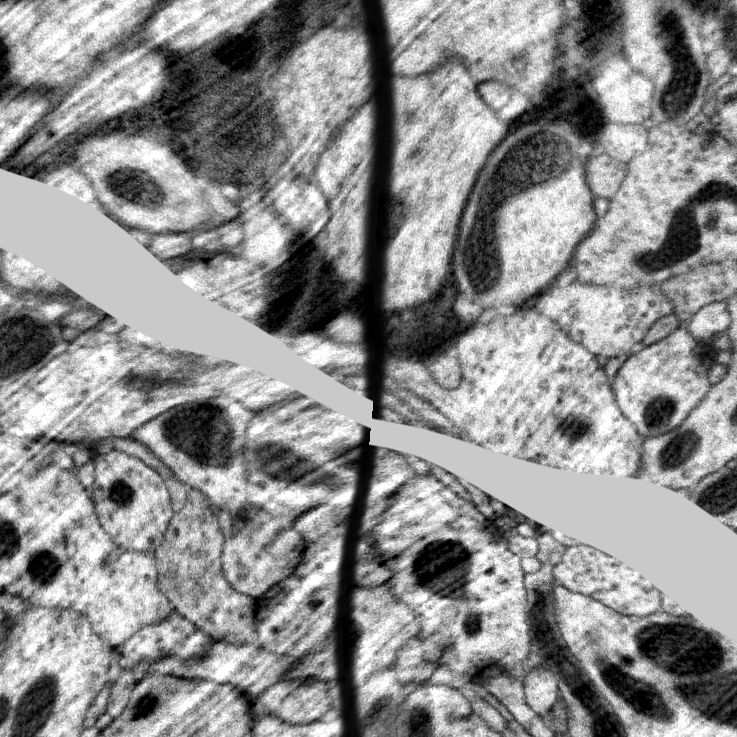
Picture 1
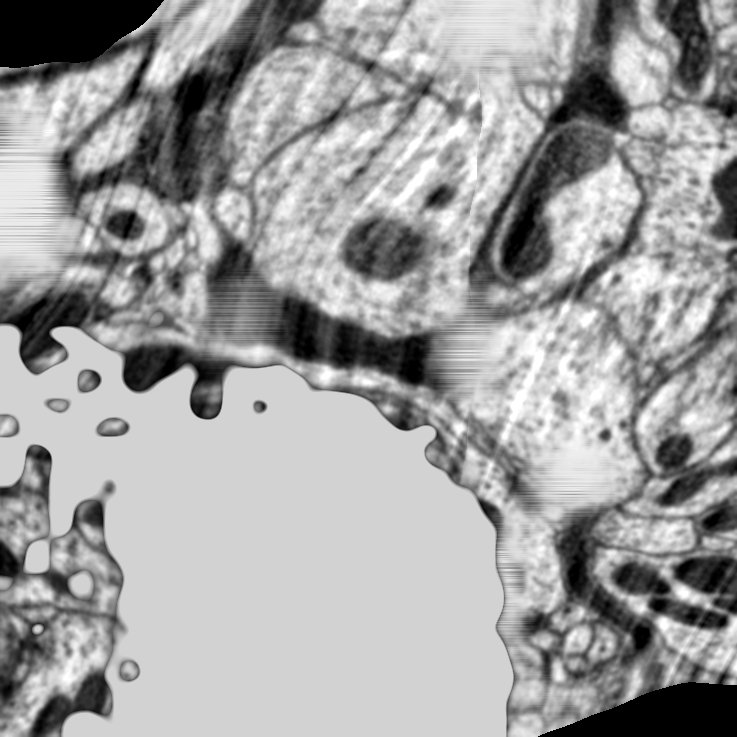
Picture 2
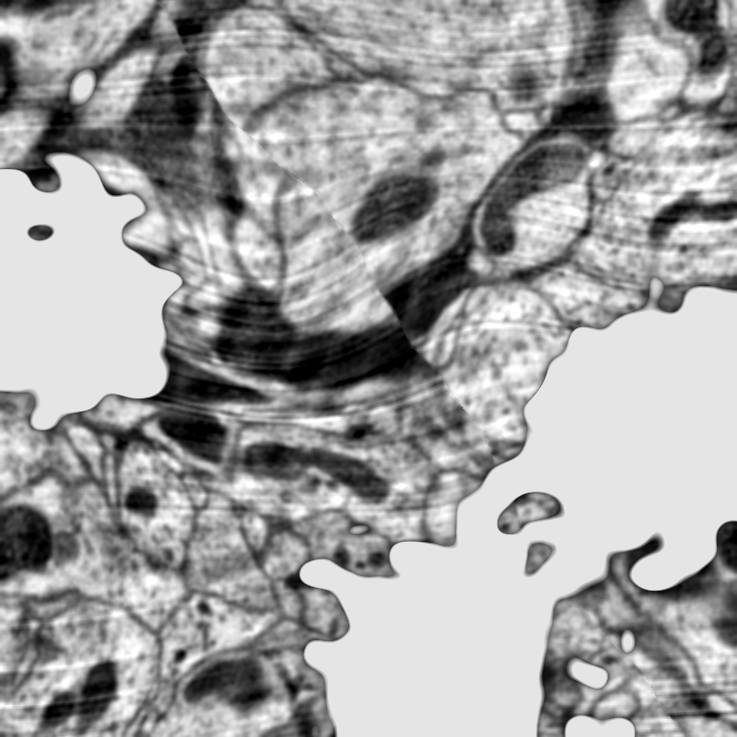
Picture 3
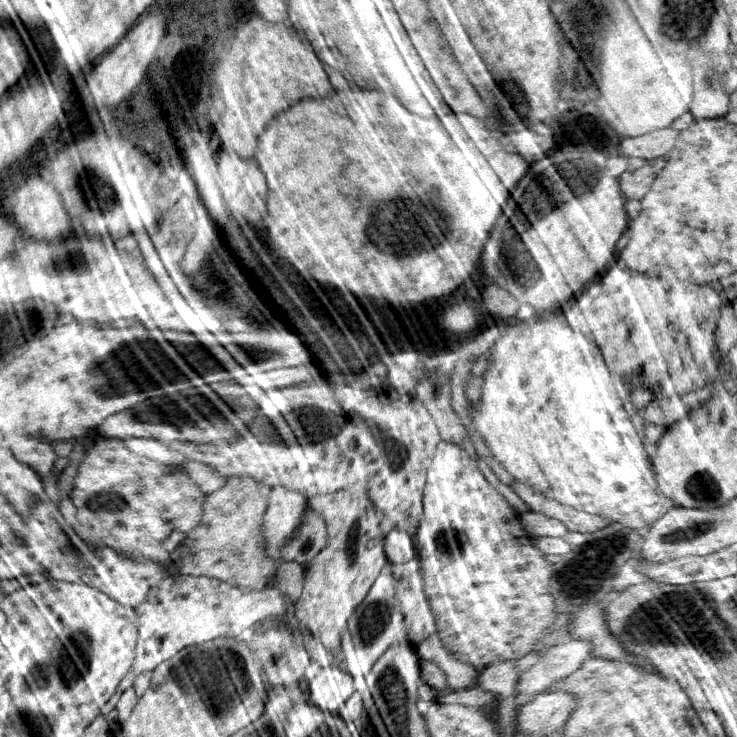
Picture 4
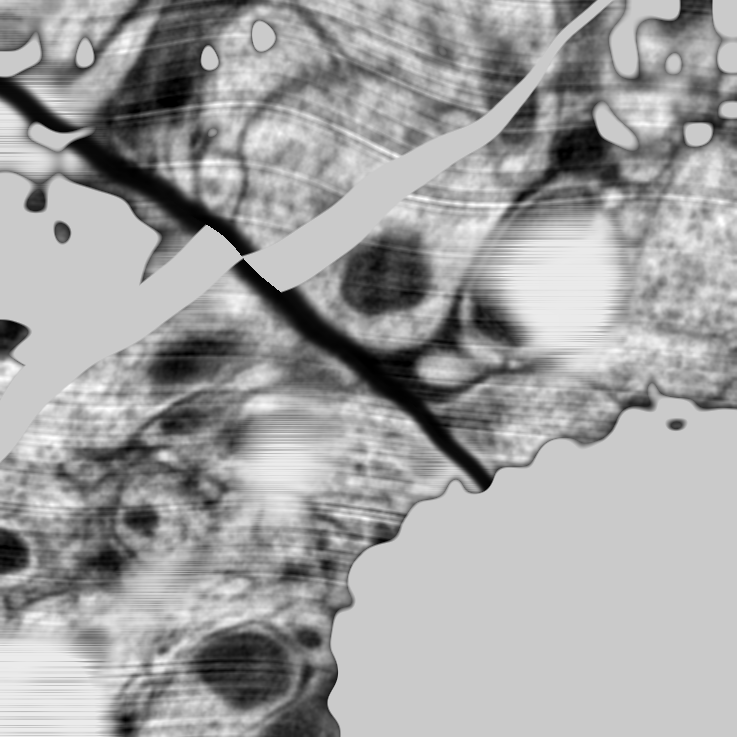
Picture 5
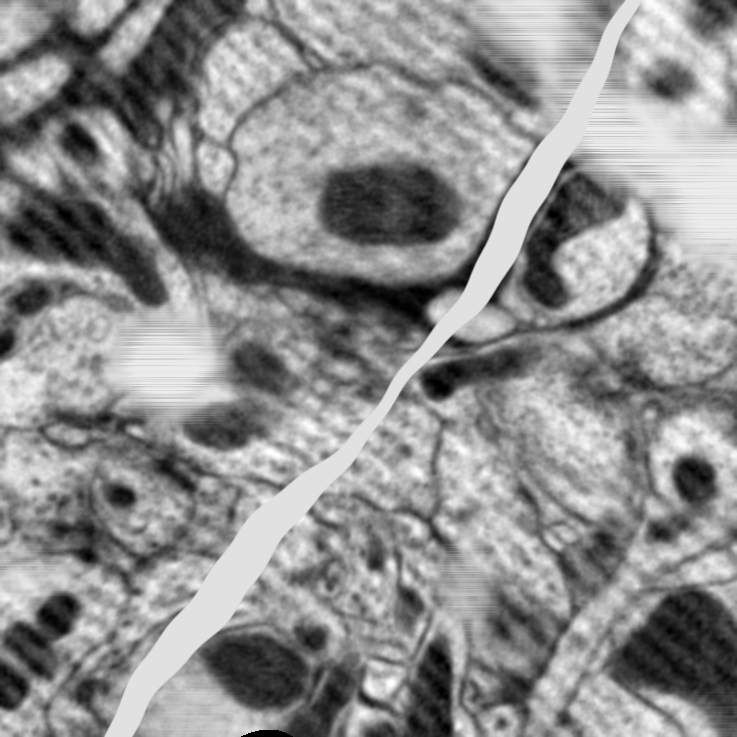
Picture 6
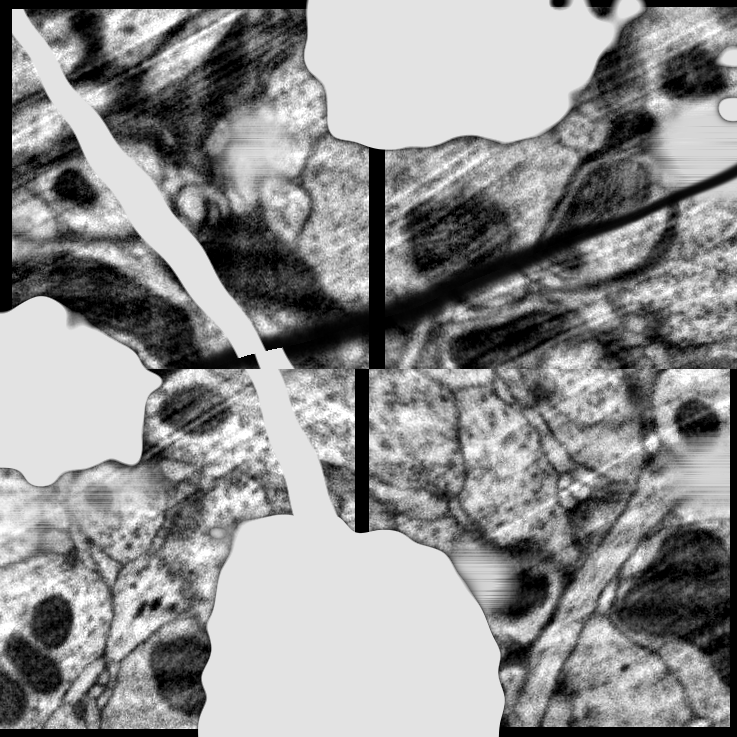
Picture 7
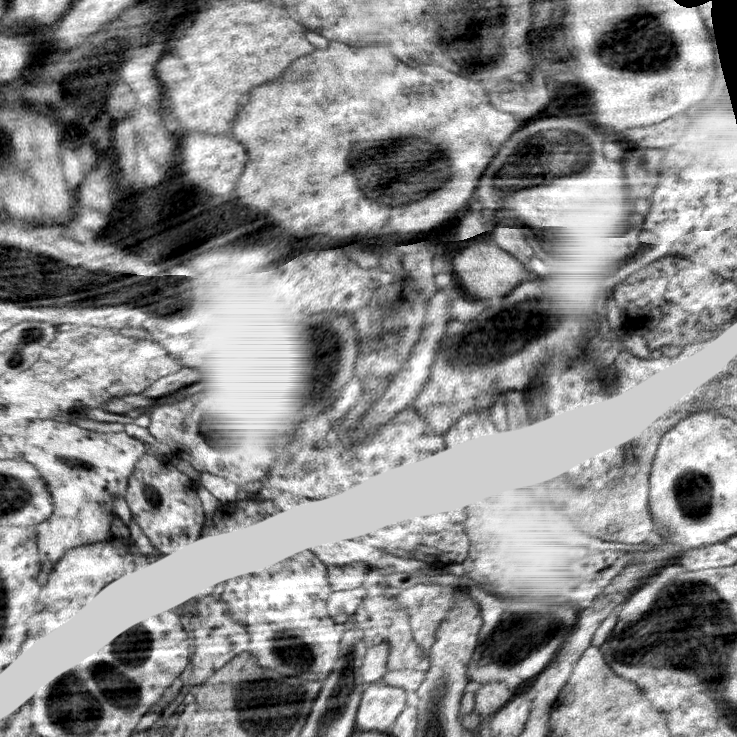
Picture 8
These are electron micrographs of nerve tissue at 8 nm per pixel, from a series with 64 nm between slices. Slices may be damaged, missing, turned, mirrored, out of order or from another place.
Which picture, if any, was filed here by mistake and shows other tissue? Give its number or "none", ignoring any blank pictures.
none

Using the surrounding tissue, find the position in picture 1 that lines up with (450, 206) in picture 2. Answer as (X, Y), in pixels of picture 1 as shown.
(426, 157)

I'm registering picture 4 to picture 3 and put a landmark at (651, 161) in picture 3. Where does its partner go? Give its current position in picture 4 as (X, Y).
(676, 159)

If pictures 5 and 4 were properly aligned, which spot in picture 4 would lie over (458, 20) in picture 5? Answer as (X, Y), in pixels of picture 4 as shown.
(447, 31)

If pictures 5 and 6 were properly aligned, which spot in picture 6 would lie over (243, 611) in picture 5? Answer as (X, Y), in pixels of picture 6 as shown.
(253, 612)

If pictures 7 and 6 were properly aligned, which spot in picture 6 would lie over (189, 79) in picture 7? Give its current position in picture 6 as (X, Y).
(143, 47)

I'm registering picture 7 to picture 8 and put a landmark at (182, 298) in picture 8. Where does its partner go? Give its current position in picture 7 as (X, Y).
(186, 346)

